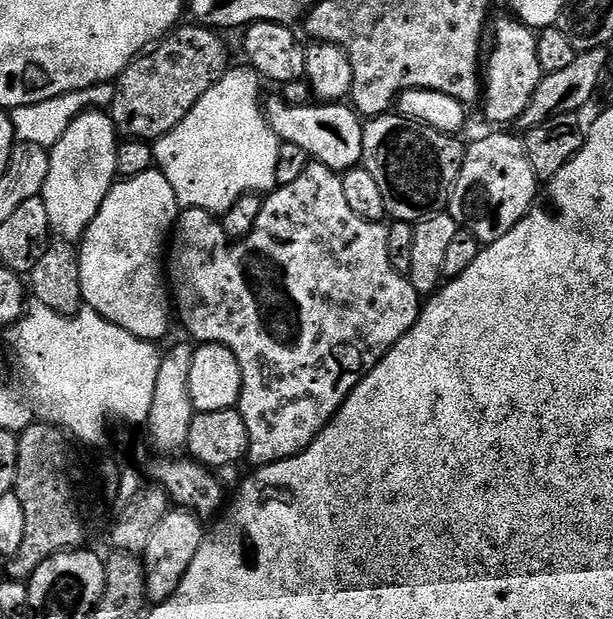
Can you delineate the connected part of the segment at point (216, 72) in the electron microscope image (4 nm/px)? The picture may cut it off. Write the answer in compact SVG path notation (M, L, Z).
M192 22L186 24L173 28L155 47L137 56L115 81L116 93L112 96L110 115L112 125L121 137L155 142L170 134L170 130L174 130L174 126L178 126L178 122L182 122L182 118L186 118L186 114L194 110L198 98L202 98L202 94L206 94L206 90L210 90L210 86L221 80L228 71L230 61L228 48L220 37L223 35L207 26L197 26Z

